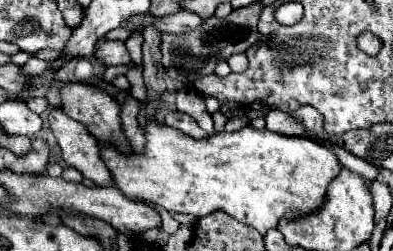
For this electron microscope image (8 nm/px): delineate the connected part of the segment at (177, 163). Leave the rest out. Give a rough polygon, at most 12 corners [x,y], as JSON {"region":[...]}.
{"region":[[147,121],[99,141],[133,201],[261,235],[321,207],[343,169],[311,137],[251,125],[193,139]]}

